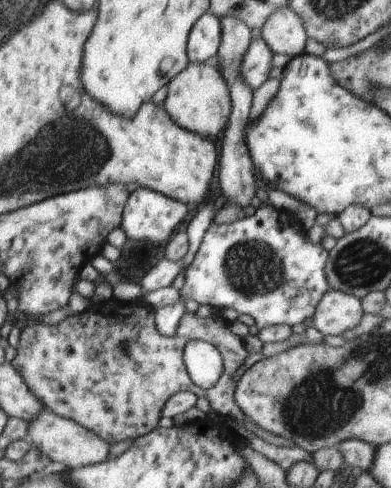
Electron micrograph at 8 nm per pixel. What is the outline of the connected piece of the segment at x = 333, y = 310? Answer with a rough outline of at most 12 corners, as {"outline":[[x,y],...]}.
{"outline":[[328,289],[309,324],[345,335],[361,323],[358,297]]}

